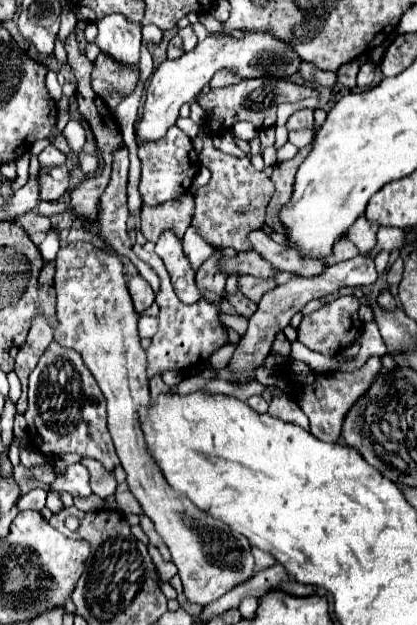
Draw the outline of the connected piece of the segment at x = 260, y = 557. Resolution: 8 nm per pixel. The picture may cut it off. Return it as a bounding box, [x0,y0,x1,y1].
[253,547,277,575]

